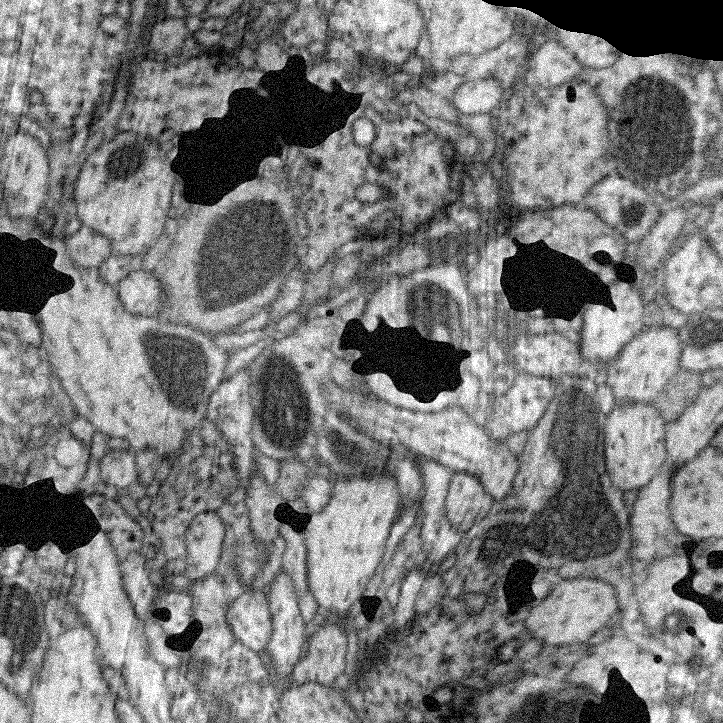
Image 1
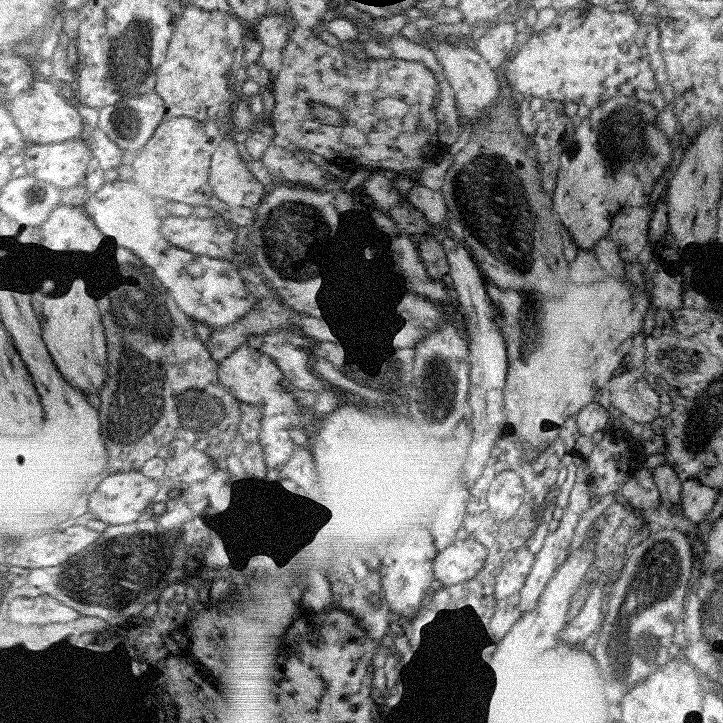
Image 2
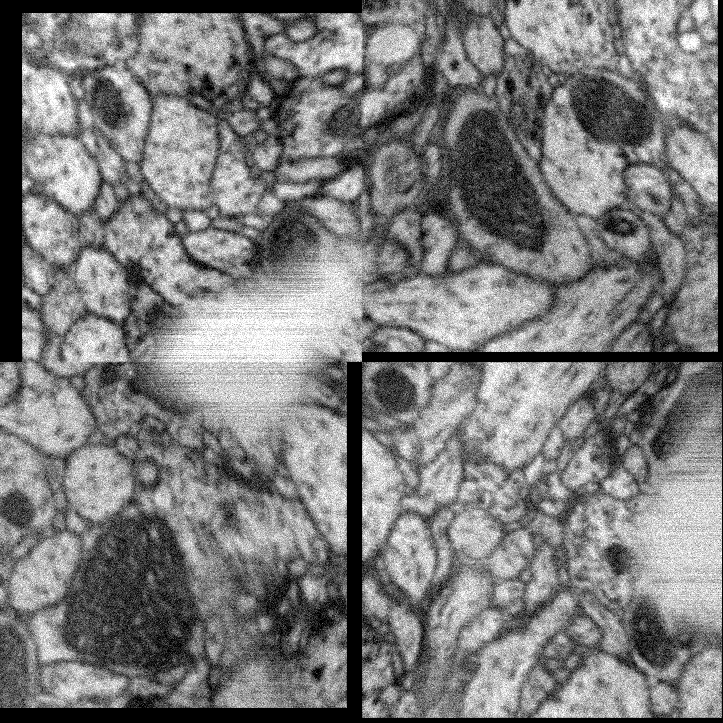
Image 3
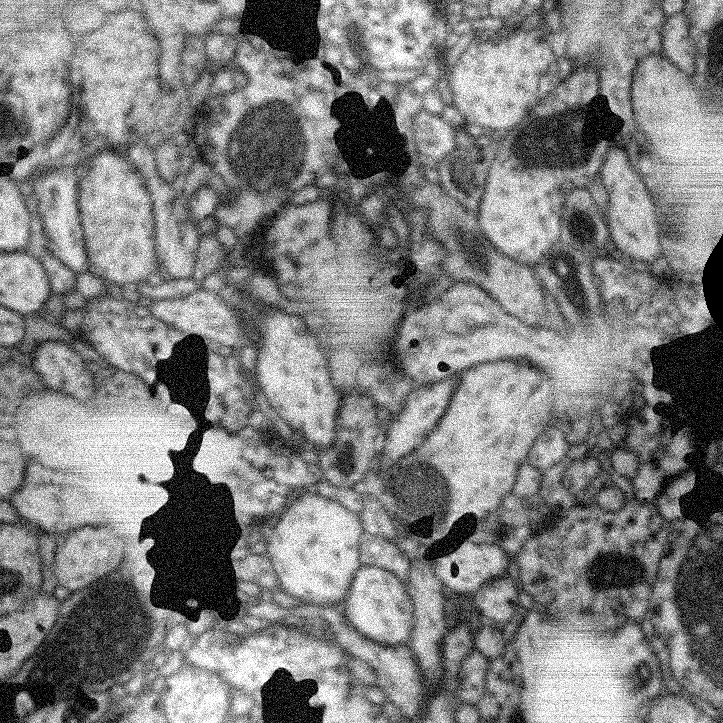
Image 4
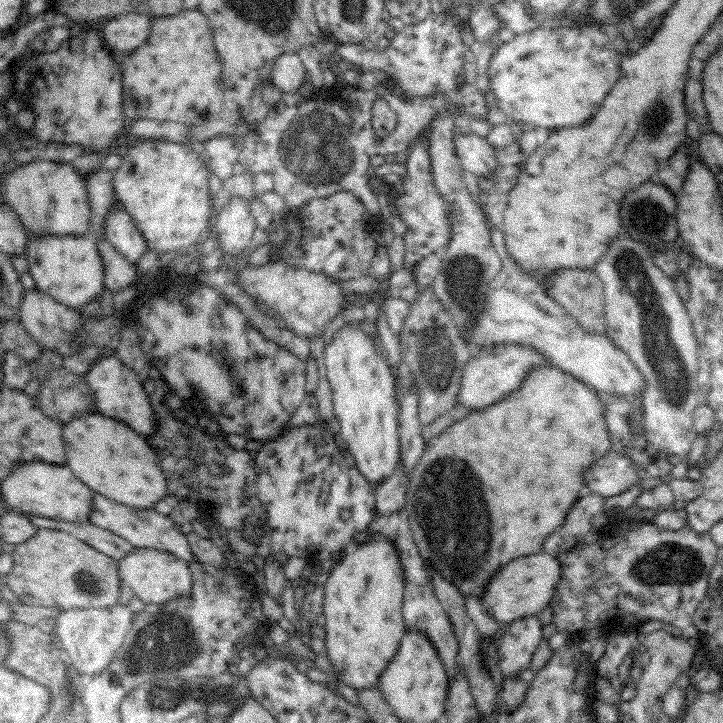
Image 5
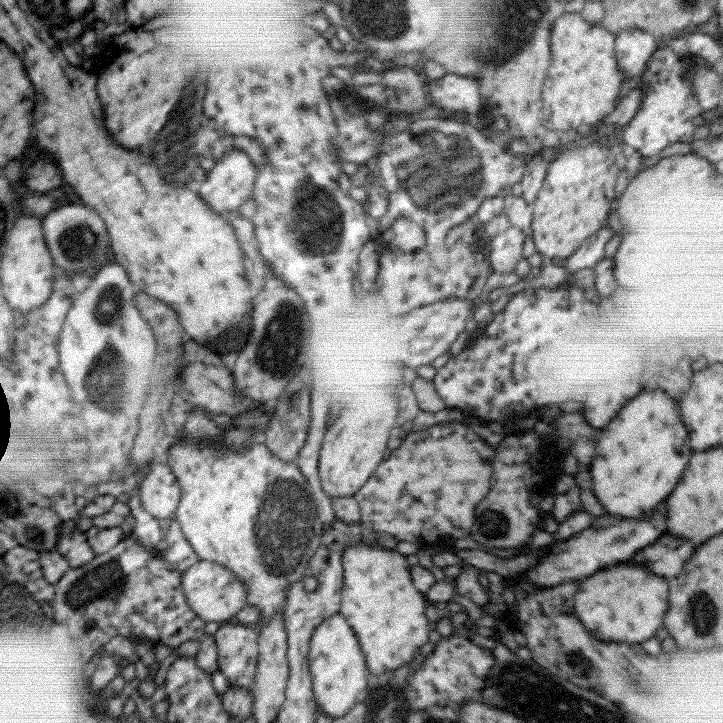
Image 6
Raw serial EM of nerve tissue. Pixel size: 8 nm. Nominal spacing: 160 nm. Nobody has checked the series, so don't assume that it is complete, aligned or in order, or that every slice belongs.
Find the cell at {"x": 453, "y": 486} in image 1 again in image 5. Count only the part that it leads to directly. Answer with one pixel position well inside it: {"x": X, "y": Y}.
{"x": 311, "y": 504}

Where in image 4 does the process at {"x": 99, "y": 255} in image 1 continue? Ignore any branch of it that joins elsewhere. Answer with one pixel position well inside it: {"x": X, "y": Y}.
{"x": 581, "y": 224}

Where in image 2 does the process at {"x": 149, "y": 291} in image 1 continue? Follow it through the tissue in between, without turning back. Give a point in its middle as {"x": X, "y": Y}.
{"x": 585, "y": 266}

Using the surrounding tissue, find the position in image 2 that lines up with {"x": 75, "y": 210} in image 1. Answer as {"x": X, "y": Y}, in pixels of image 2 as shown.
{"x": 642, "y": 185}

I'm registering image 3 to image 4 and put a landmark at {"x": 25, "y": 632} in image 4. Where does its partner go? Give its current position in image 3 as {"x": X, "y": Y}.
{"x": 52, "y": 582}

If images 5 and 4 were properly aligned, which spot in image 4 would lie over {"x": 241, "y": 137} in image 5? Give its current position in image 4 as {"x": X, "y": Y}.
{"x": 182, "y": 146}

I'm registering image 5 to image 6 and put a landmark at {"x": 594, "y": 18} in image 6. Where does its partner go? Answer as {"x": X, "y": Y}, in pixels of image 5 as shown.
{"x": 165, "y": 13}

